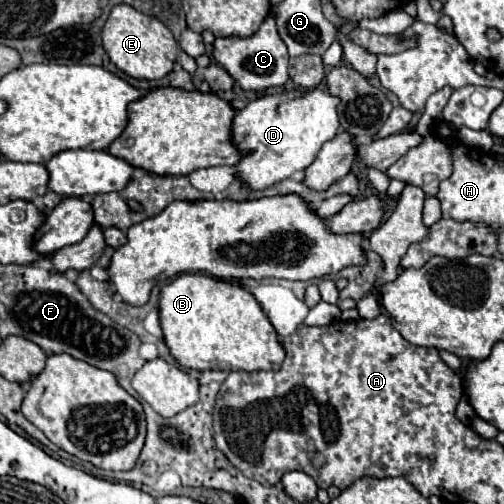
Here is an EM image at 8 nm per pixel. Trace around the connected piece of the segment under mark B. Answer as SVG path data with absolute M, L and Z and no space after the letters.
M181 274L161 288L159 318L171 356L193 370L279 370L285 348L267 314L243 286L205 274Z

